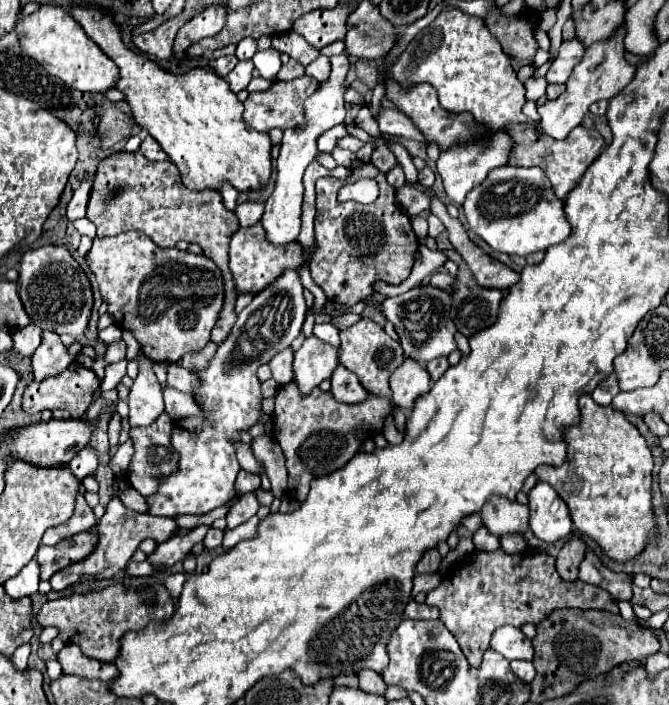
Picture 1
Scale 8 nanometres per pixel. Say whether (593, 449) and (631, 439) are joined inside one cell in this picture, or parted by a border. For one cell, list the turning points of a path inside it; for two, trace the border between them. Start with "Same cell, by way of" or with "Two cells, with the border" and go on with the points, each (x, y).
Same cell, by way of (603, 440)

